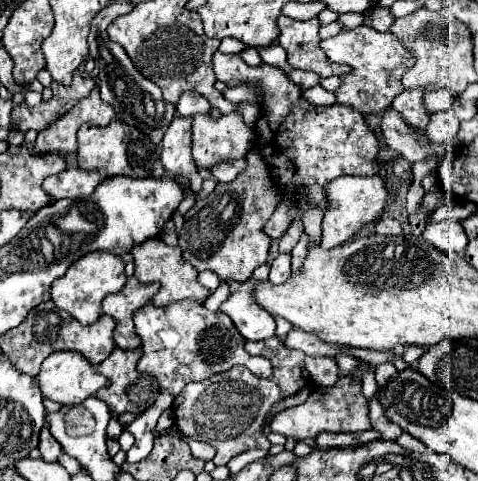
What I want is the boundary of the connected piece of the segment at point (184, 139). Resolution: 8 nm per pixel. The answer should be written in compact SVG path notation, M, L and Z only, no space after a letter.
M175 118L165 132L161 162L167 172L191 180L191 190L199 194L203 178L197 174L197 166L191 156L191 122L193 118Z

